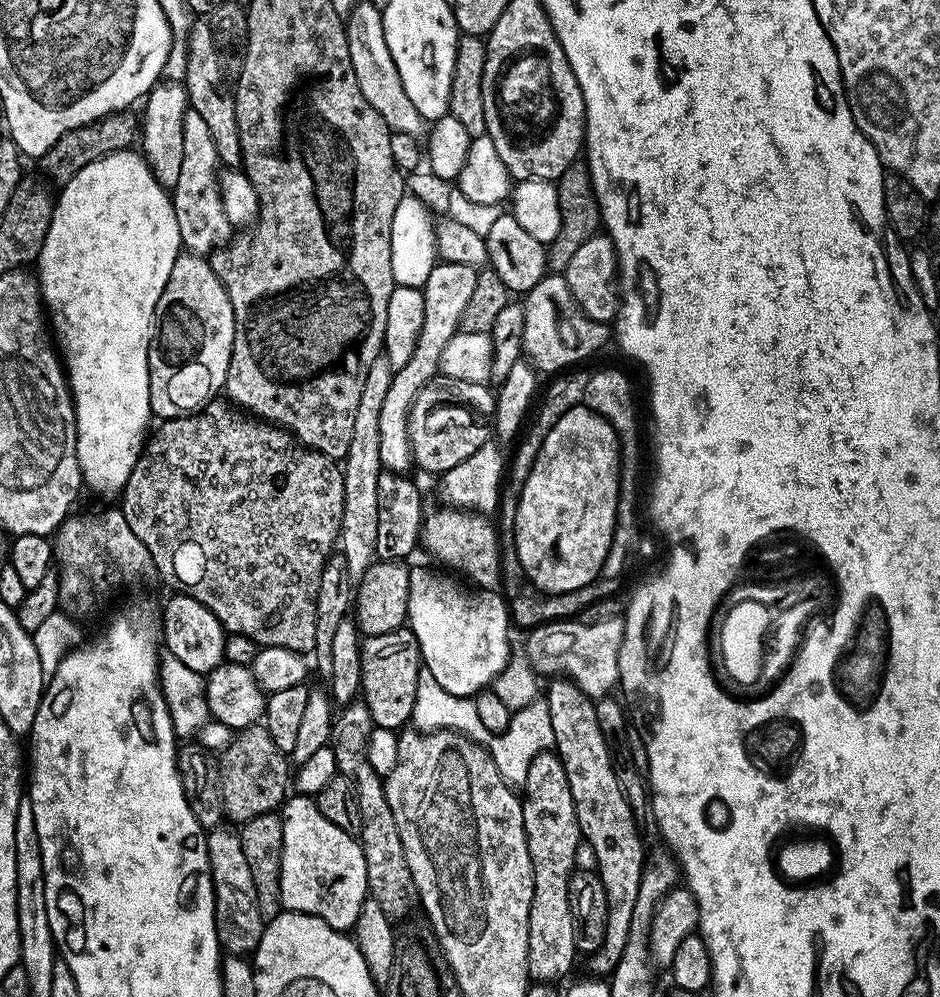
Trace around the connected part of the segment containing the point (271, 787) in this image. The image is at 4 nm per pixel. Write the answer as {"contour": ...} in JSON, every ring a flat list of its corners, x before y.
{"contour":[[263,723,252,724,249,728,237,731,230,746,219,753,218,763,220,792,224,796,224,810,229,821,243,822,267,812,276,812,289,795,289,757,282,750,278,750,278,746,274,746,274,738,270,738]]}

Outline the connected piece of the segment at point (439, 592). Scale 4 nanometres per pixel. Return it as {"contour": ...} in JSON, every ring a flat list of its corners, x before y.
{"contour":[[432,568,411,569,406,624,420,647,423,667,434,674,434,682,450,694,472,698,487,689,508,662,510,609,499,591,473,590,440,572]]}

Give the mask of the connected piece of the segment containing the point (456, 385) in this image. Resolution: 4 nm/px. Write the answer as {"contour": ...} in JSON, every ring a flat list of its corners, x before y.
{"contour":[[437,375,431,379,415,396,411,412,408,415,408,433,410,434,413,463,430,474,440,476,469,458,484,443,490,440,490,429,496,415,496,397,488,384,475,384,465,379]]}

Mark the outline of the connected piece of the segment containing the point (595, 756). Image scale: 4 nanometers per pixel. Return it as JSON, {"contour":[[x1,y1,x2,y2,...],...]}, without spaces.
{"contour":[[552,678,547,684,550,726,554,726,554,751,566,770,580,823,580,835,584,842,594,848,598,875,608,899,604,942,598,951,587,957,588,968,592,971,589,973,604,978,626,956,626,942,632,929,630,918,634,918,638,886,642,886,642,874,646,867,646,847,636,833,638,818,622,794,622,786,618,786,616,768,612,764,613,753,598,726,596,700,567,678]]}

